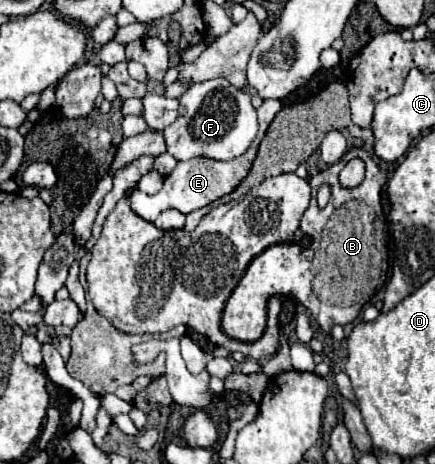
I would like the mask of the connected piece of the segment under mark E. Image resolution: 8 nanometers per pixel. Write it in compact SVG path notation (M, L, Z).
M264 100L262 106L256 110L258 112L258 122L260 122L260 130L258 130L258 136L252 140L248 152L244 152L242 156L234 158L234 160L228 160L228 162L220 162L220 160L212 160L212 158L192 158L192 160L186 160L186 162L178 162L176 168L172 170L172 174L168 174L164 178L164 186L158 194L154 196L148 196L148 194L142 194L142 192L136 192L132 194L130 198L130 206L132 210L148 220L148 222L154 222L156 216L168 208L174 208L174 210L180 210L182 214L190 214L202 206L208 206L212 204L214 200L230 194L244 178L246 174L250 172L252 168L252 162L254 162L254 156L256 156L256 150L258 150L258 144L266 132L266 128L270 126L270 122L274 120L276 112L280 110L280 102L278 100Z

